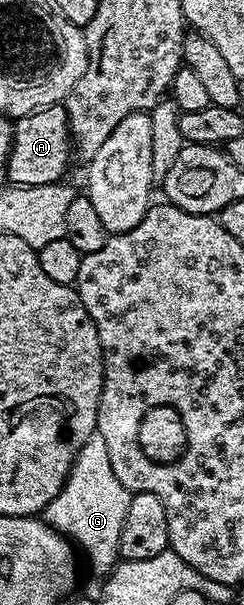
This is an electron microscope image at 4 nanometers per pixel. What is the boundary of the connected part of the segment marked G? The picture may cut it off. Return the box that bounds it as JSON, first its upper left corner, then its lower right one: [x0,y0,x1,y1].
[43,434,130,574]

